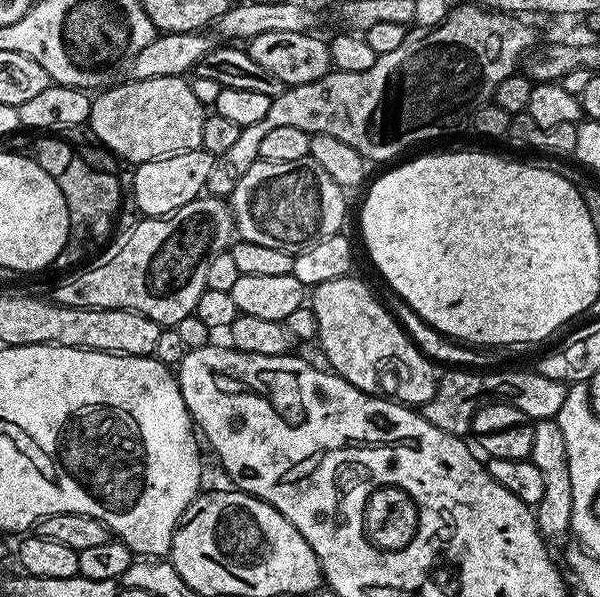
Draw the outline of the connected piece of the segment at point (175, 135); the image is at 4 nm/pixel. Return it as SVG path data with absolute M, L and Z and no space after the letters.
M184 76L156 77L142 81L129 79L126 85L114 84L92 98L88 128L93 128L94 135L115 156L132 163L154 161L156 157L170 157L172 153L200 149L207 109L199 103L199 99L195 99L192 84L185 80Z

